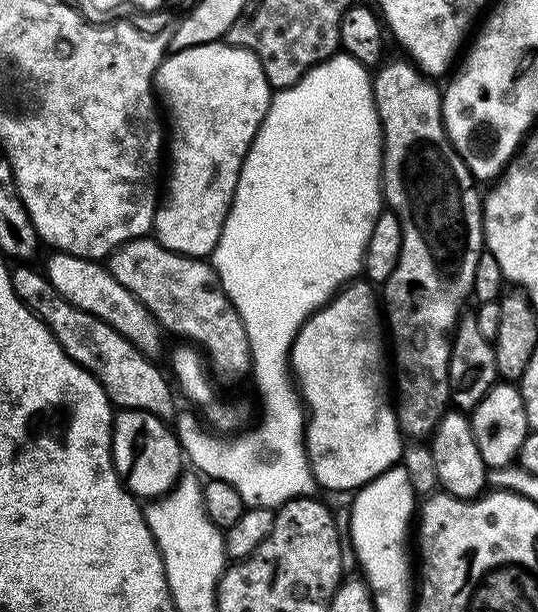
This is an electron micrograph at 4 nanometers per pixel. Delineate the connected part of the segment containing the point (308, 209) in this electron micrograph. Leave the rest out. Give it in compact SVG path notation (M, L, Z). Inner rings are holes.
M334 55L325 62L321 62L315 68L300 78L291 88L276 90L270 98L267 115L263 123L258 127L255 139L245 156L245 162L241 168L241 174L235 187L233 202L229 208L227 219L223 223L223 231L219 235L219 243L211 254L211 264L221 280L221 290L231 299L231 303L239 311L243 319L243 327L249 336L249 346L253 363L251 377L257 380L257 389L261 392L261 422L250 427L246 433L238 432L238 437L218 435L210 431L200 420L196 421L191 414L185 411L178 412L175 418L175 432L177 442L181 445L184 460L189 461L202 473L202 478L211 481L226 481L239 491L243 503L250 509L272 509L274 511L287 504L296 497L308 497L314 492L315 482L313 472L309 470L309 457L305 453L305 422L306 410L303 402L291 380L291 366L288 362L289 351L293 347L293 341L297 338L297 332L301 324L316 313L321 306L336 297L339 290L350 284L362 272L365 264L365 248L367 239L371 239L371 227L375 227L375 219L383 211L383 194L381 191L381 120L377 114L377 108L373 102L373 83L370 70L360 64L355 58L348 55ZM273 317L285 317L281 322L273 321Z

